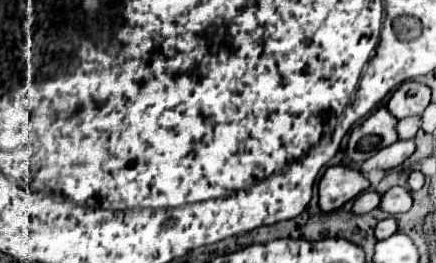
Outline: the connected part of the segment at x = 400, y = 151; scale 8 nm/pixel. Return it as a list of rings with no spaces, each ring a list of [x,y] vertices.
[[[396,141],[390,147],[384,147],[382,151],[378,151],[372,159],[364,161],[360,165],[360,171],[366,175],[372,169],[392,169],[392,167],[398,167],[412,153],[414,153],[414,141]]]

